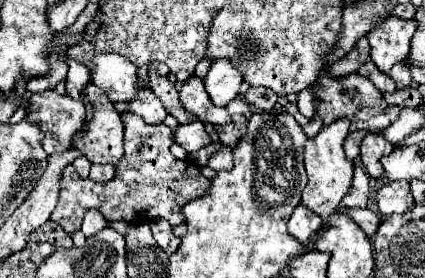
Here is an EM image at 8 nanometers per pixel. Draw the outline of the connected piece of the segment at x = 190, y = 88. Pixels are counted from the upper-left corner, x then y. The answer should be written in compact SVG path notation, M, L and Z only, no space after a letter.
M191 76L187 82L183 82L183 86L179 90L179 98L181 98L181 104L189 112L199 116L201 122L225 126L231 120L231 116L227 114L227 110L223 106L217 106L211 102L211 96L205 90L203 78L199 78L199 76Z

